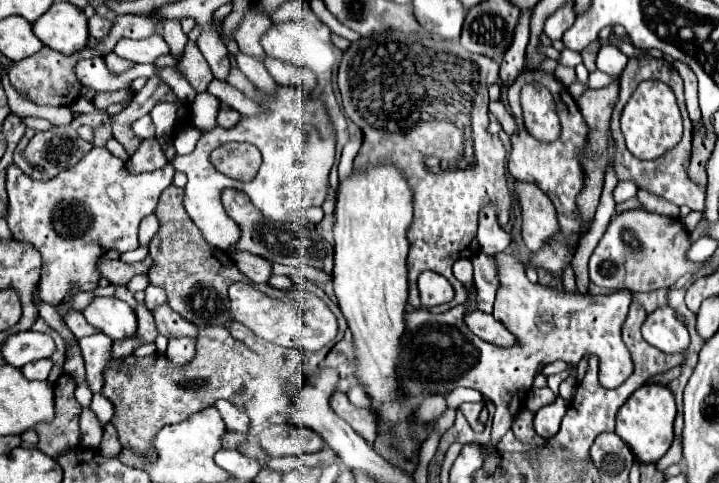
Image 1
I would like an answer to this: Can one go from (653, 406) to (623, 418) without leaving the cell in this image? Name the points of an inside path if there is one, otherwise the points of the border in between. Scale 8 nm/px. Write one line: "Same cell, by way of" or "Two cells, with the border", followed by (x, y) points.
Same cell, by way of (641, 413)

